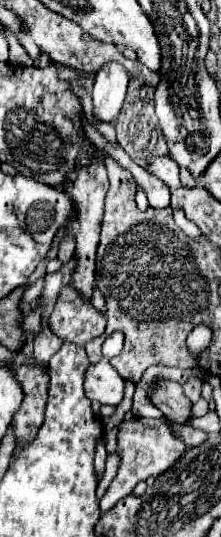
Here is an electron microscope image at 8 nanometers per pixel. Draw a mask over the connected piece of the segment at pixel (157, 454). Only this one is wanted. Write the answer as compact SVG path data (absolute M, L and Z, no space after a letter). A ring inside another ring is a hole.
M137 416L129 422L121 422L117 438L119 438L117 450L121 454L121 468L119 468L119 474L115 476L115 480L111 482L109 490L105 492L105 496L100 499L101 516L105 516L121 498L133 494L133 488L137 482L147 480L149 476L159 478L165 472L165 468L173 466L187 452L183 438L173 432L167 418L141 418L141 416ZM165 456L169 456L167 462L165 462Z

